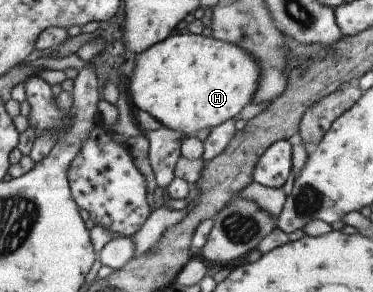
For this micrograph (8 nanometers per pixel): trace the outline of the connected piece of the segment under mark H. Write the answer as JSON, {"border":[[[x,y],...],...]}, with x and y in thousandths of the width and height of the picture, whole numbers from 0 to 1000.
{"border":[[[469,106],[362,188],[343,250],[343,325],[362,370],[389,380],[434,435],[472,449],[493,473],[520,469],[534,445],[566,445],[592,418],[635,408],[635,390],[673,346],[692,281],[692,229],[668,185],[625,151],[499,106]]]}

